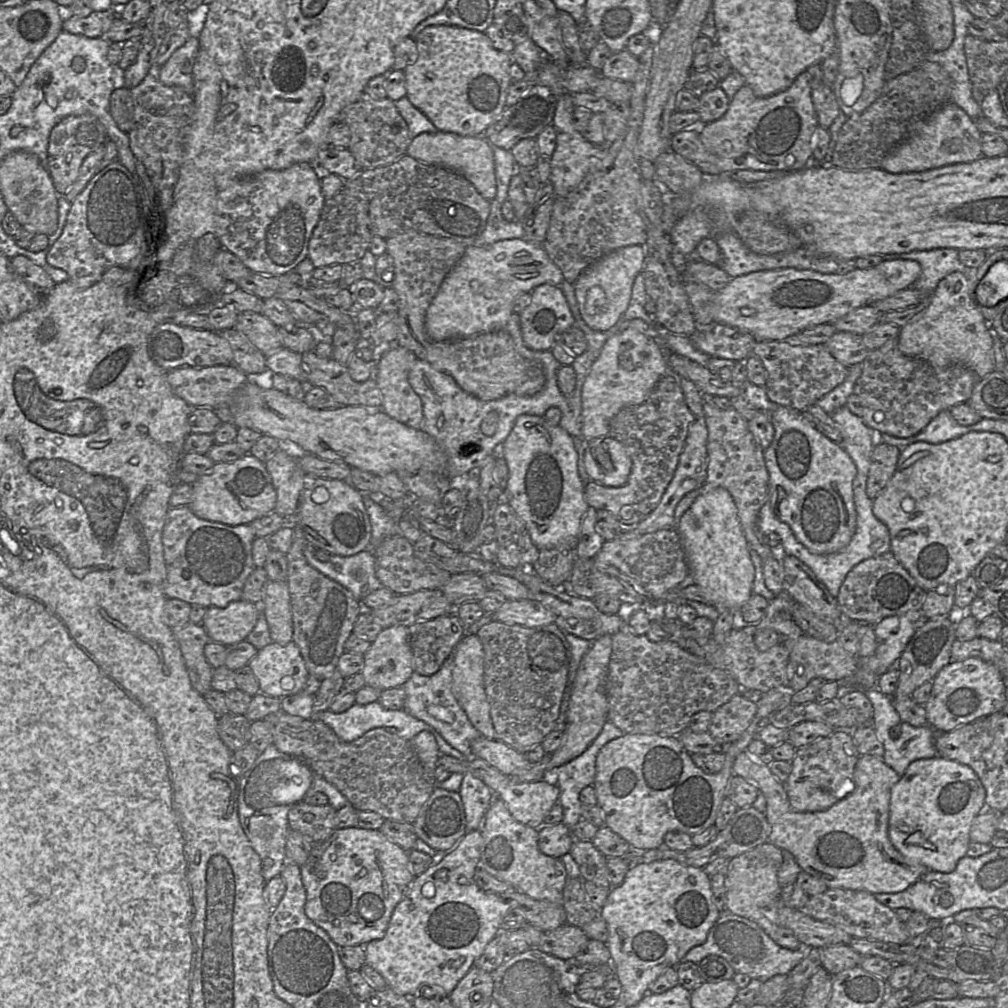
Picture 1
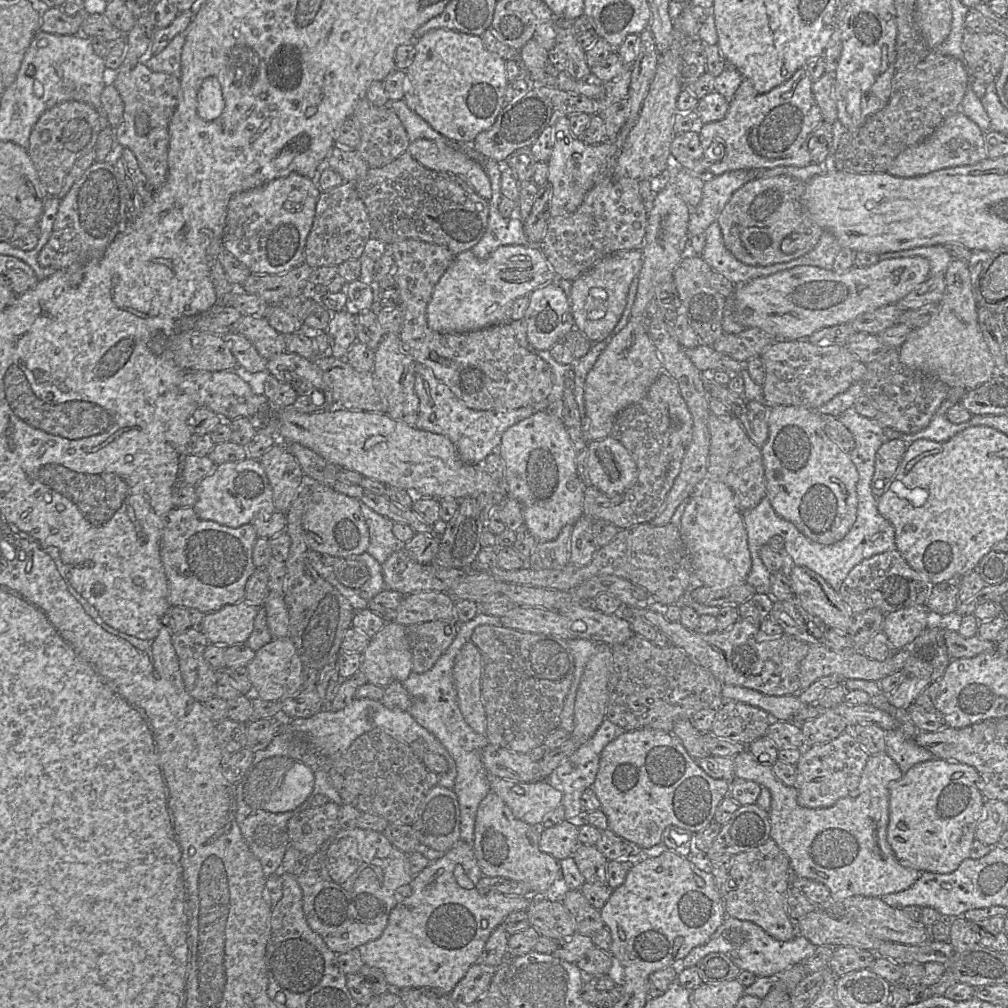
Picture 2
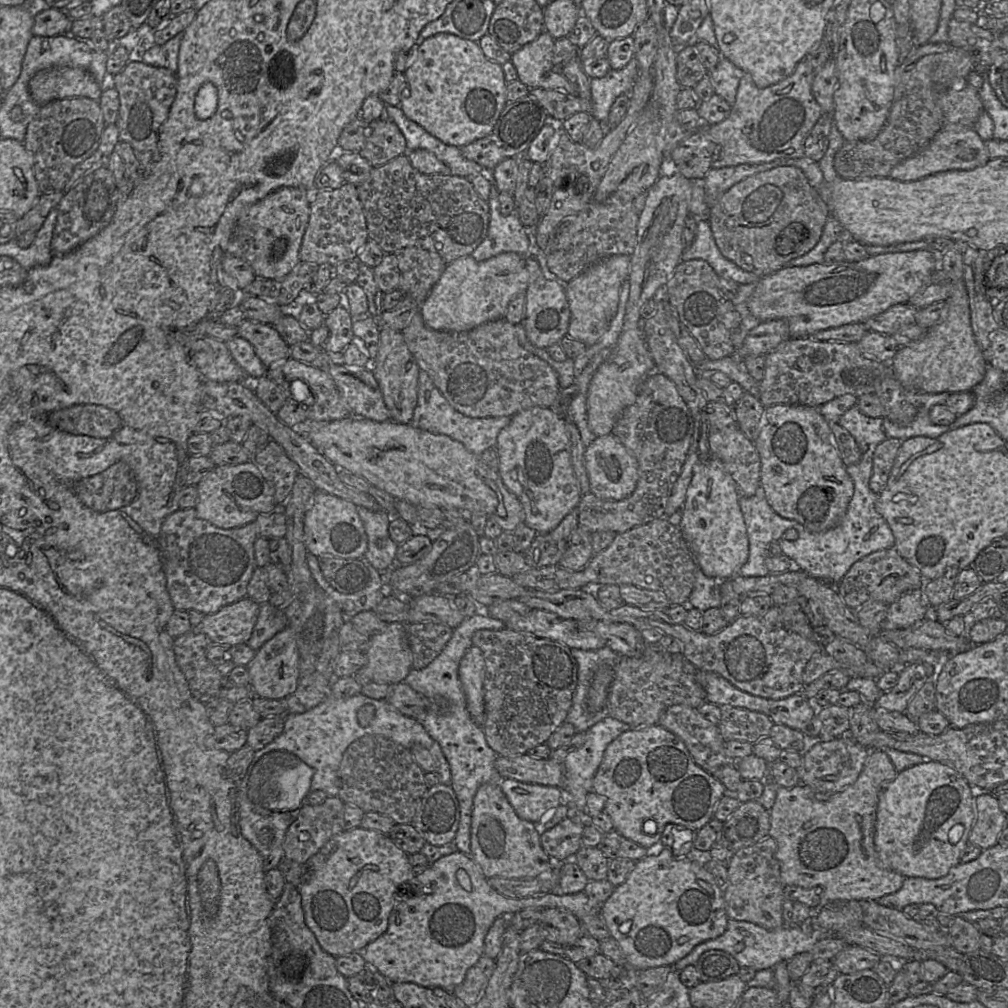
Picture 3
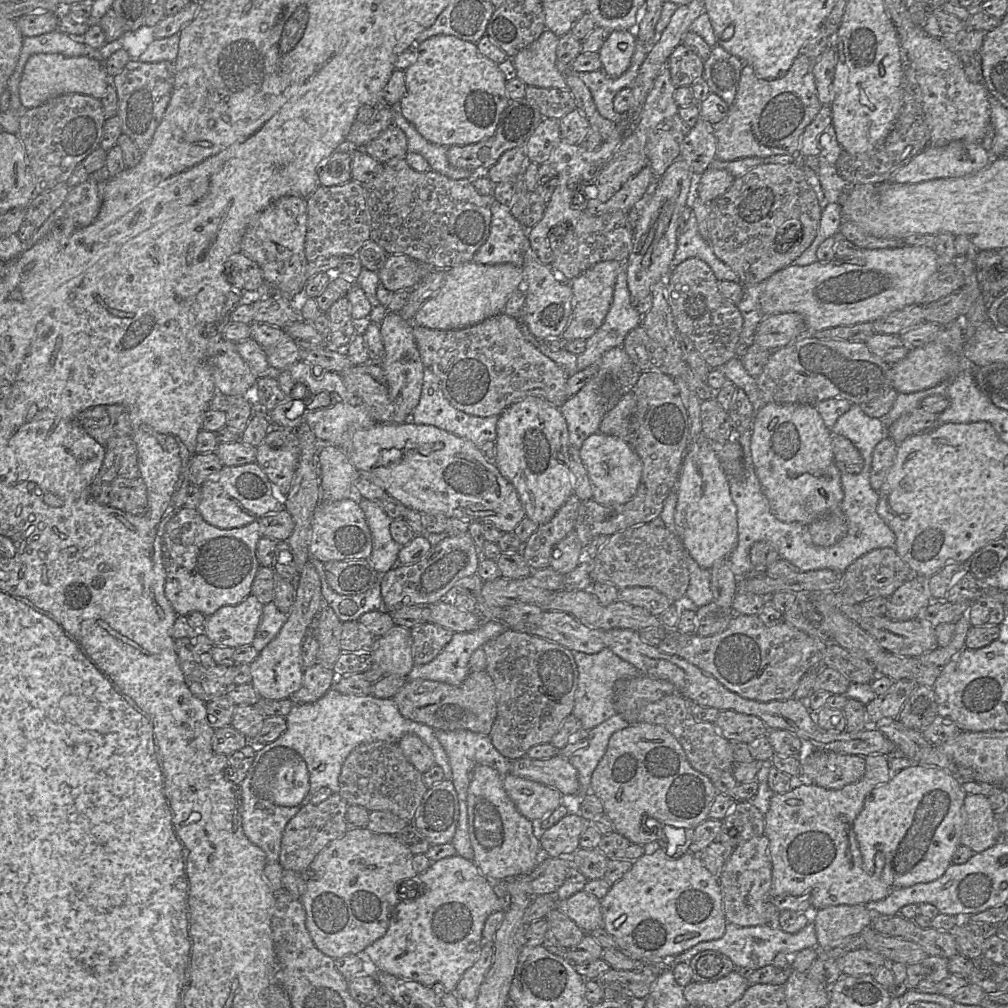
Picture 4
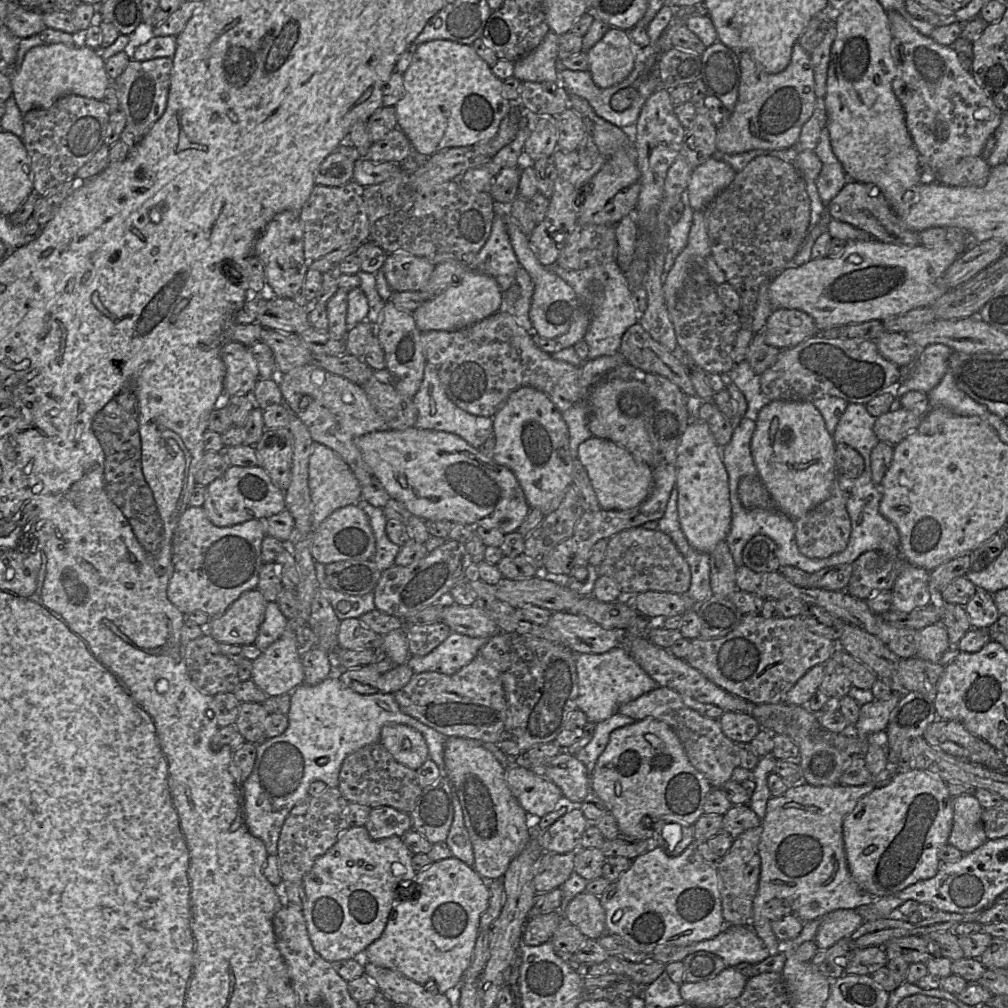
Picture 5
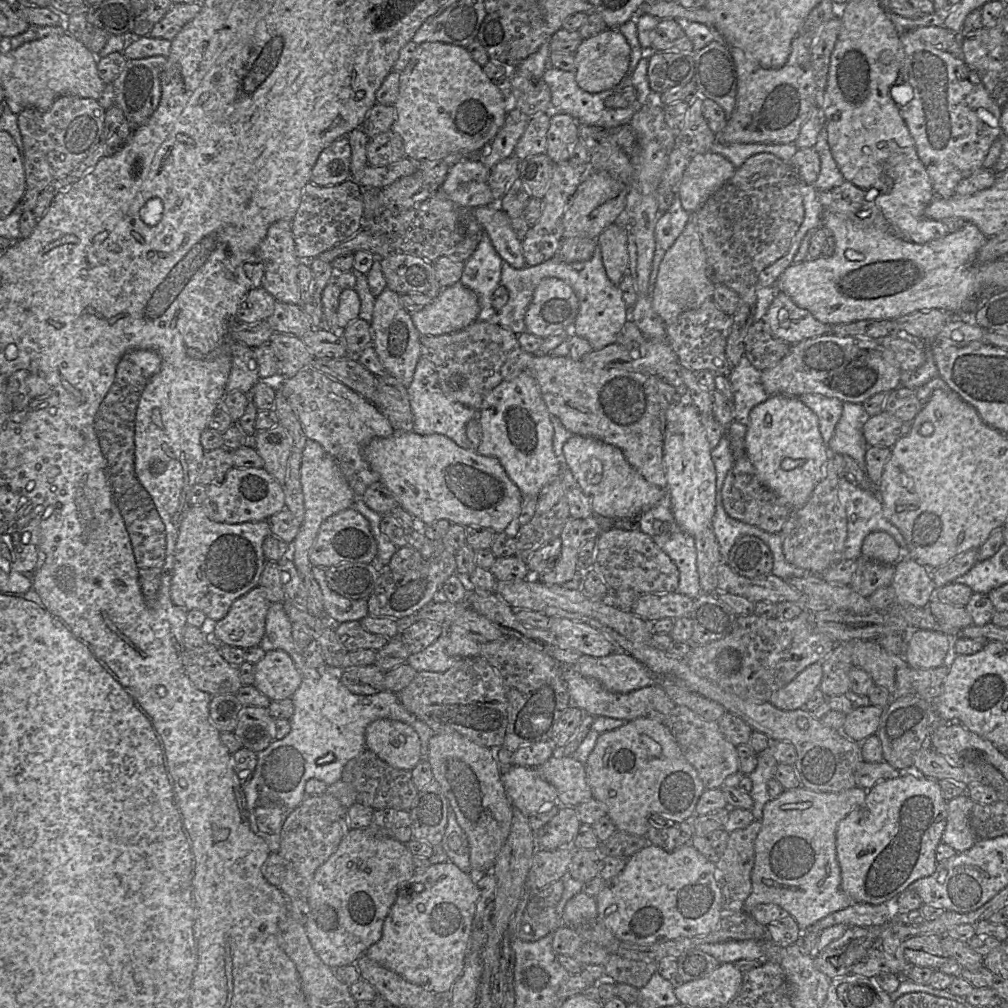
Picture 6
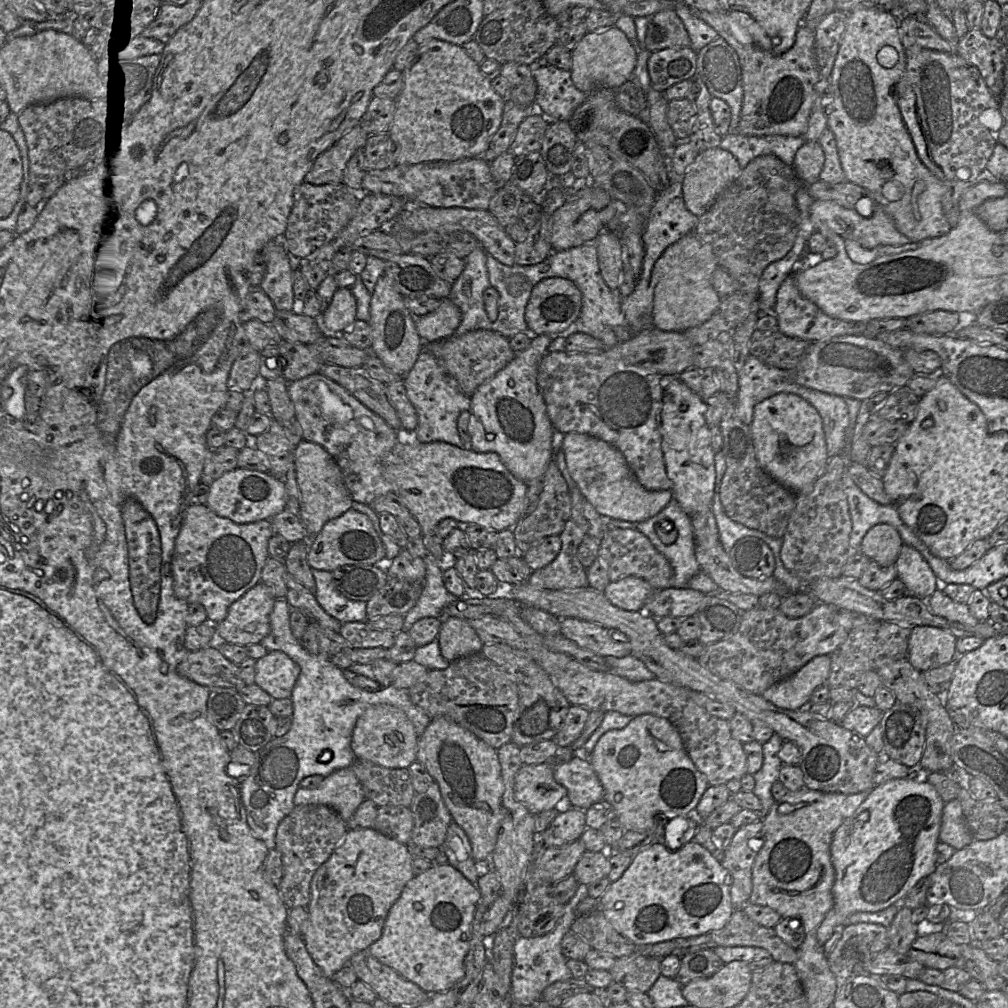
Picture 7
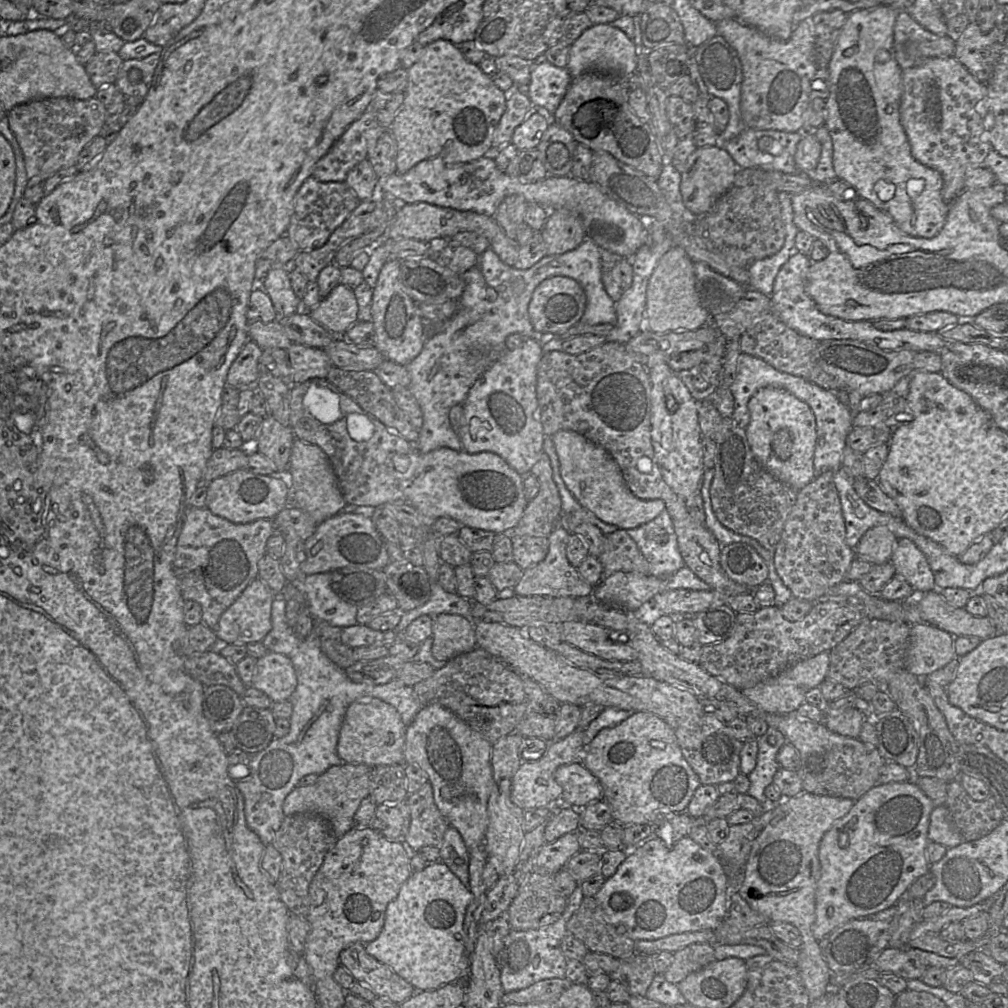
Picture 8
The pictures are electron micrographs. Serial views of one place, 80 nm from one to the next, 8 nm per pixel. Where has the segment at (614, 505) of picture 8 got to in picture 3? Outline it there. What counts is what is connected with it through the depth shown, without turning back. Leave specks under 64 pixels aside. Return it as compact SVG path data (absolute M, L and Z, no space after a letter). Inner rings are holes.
M613 433L596 437L586 447L585 467L590 482L590 492L601 500L624 500L636 488L638 481L638 462Z

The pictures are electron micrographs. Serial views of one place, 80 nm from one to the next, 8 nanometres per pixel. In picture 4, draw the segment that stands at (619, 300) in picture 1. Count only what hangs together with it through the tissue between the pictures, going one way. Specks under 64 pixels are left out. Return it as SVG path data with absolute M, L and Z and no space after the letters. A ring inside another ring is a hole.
M608 260L598 262L569 282L572 289L572 314L561 340L587 340L602 325L613 301L614 286L623 262Z

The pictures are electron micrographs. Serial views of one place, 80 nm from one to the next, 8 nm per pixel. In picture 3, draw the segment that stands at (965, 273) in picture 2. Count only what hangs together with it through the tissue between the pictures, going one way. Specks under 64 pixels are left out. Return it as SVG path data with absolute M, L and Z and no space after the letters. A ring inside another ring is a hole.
M955 243L948 245L941 252L939 268L945 271L952 281L950 294L945 300L947 314L939 323L929 328L921 339L900 347L889 364L895 377L907 390L918 393L970 392L984 379L988 364L984 357L984 352L978 346L972 331L969 297L964 282L963 256Z

